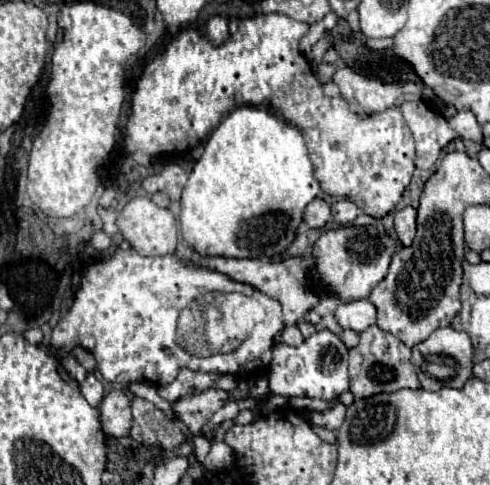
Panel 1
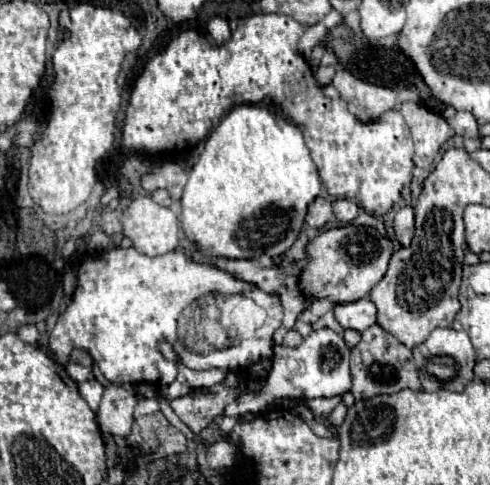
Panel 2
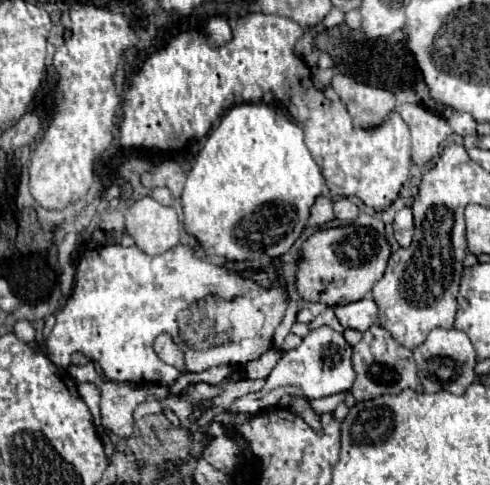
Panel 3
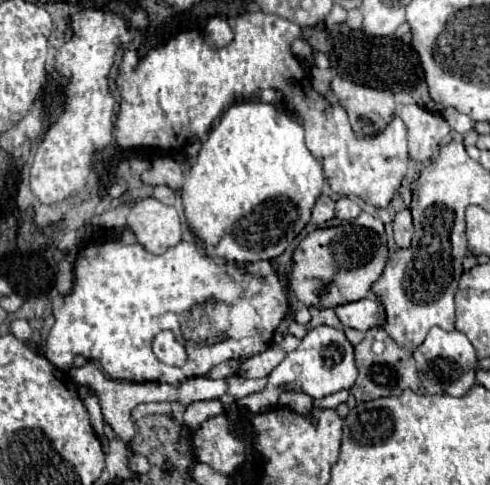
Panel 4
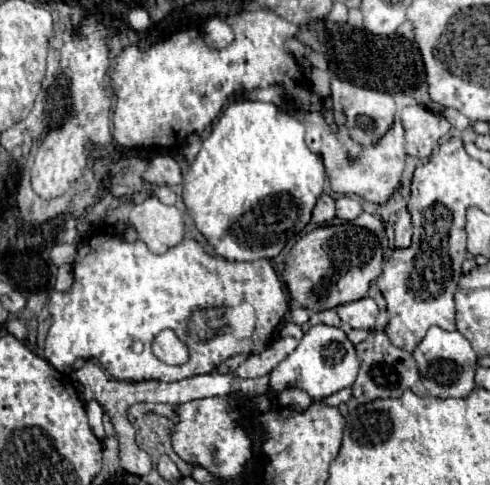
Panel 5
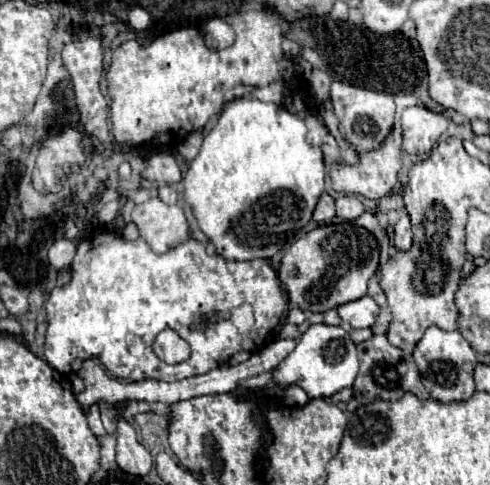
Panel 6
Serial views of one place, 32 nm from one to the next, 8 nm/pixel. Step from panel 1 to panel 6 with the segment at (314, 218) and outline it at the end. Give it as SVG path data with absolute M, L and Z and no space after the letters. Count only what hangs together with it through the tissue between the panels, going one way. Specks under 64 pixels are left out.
M322 194L318 204L316 204L316 210L314 210L314 220L316 222L330 222L332 218L336 216L336 210L334 210L334 198L330 194Z

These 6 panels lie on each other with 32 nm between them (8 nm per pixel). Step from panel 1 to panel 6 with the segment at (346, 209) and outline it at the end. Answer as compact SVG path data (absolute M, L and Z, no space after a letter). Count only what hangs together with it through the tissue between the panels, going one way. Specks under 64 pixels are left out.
M342 196L336 200L336 216L344 220L356 220L364 212L362 202L356 196Z

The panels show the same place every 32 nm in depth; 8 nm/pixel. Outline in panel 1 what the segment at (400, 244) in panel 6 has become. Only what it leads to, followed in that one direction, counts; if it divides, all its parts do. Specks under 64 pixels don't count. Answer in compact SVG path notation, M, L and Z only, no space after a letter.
M404 206L394 214L394 230L404 246L412 244L416 234L416 210L412 206Z

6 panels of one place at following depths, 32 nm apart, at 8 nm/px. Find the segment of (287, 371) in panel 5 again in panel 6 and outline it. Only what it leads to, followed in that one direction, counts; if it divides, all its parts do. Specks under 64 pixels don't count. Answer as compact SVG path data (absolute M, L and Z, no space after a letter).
M312 324L300 336L292 354L288 354L286 360L274 370L274 380L282 388L298 384L310 398L330 398L342 388L352 386L356 374L358 374L356 344L348 336L348 332L342 326Z

